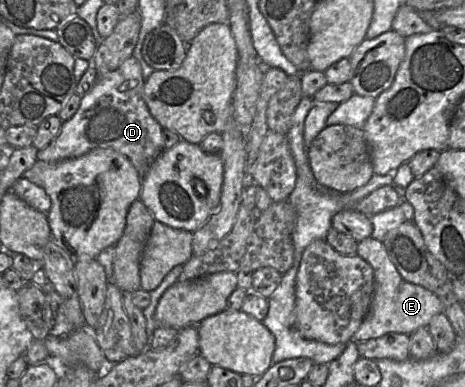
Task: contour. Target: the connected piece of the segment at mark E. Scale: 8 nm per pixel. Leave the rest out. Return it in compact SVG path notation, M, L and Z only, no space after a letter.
M368 237L358 243L357 255L368 262L374 272L374 293L370 309L353 341L364 342L388 333L412 334L420 327L428 327L433 316L444 311L439 297L428 289L407 282L397 271L381 241Z

